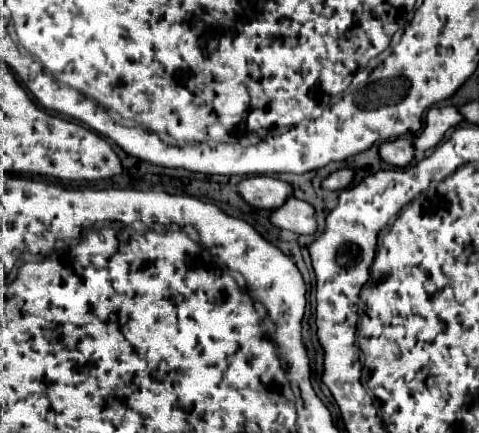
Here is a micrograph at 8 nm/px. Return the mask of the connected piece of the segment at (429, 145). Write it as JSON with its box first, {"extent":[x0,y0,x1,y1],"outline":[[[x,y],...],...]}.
{"extent":[413,107,463,151],"outline":[[[433,107],[425,117],[423,131],[413,141],[415,149],[417,151],[433,149],[445,135],[445,131],[451,127],[457,127],[461,121],[463,117],[457,111],[457,107]]]}

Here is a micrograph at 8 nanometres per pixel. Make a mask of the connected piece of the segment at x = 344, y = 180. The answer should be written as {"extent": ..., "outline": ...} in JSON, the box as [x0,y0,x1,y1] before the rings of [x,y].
{"extent":[321,169,353,191],"outline":[[[339,169],[339,171],[331,173],[327,179],[323,179],[321,189],[325,189],[325,191],[341,191],[351,183],[351,179],[353,179],[351,169]]]}

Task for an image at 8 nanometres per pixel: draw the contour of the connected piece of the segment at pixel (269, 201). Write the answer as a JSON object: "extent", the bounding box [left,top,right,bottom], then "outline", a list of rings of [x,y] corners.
{"extent":[237,177,293,209],"outline":[[[247,177],[237,185],[237,193],[247,201],[251,207],[257,209],[277,209],[287,201],[287,197],[293,195],[291,187],[279,179],[273,177]]]}

